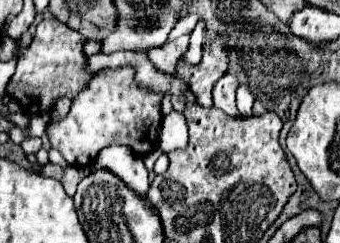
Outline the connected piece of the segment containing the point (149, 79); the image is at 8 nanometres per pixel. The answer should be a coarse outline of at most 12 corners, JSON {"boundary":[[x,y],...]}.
{"boundary":[[142,51],[96,53],[88,57],[88,71],[136,67],[140,85],[158,93],[184,95],[194,103],[188,85],[152,67]]}

